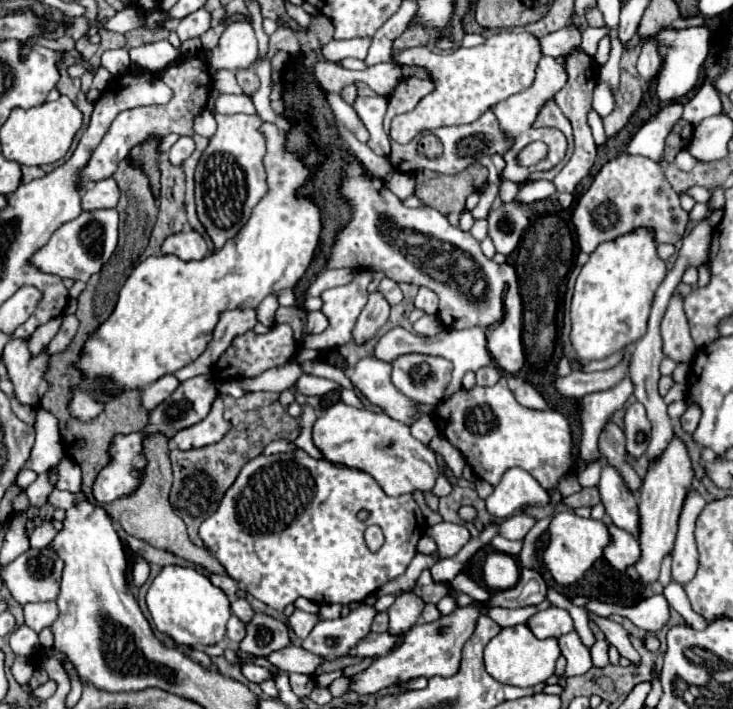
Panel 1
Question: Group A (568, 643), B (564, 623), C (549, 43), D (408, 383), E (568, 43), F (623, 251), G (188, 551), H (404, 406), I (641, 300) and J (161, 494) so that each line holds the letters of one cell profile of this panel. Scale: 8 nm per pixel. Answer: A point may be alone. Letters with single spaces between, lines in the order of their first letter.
A
B
C E
D
F I
G J
H

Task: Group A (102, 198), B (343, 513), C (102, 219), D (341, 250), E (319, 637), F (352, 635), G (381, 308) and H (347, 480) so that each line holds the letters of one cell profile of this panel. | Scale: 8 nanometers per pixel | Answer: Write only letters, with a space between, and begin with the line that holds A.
A
B H
C
D
E F
G

